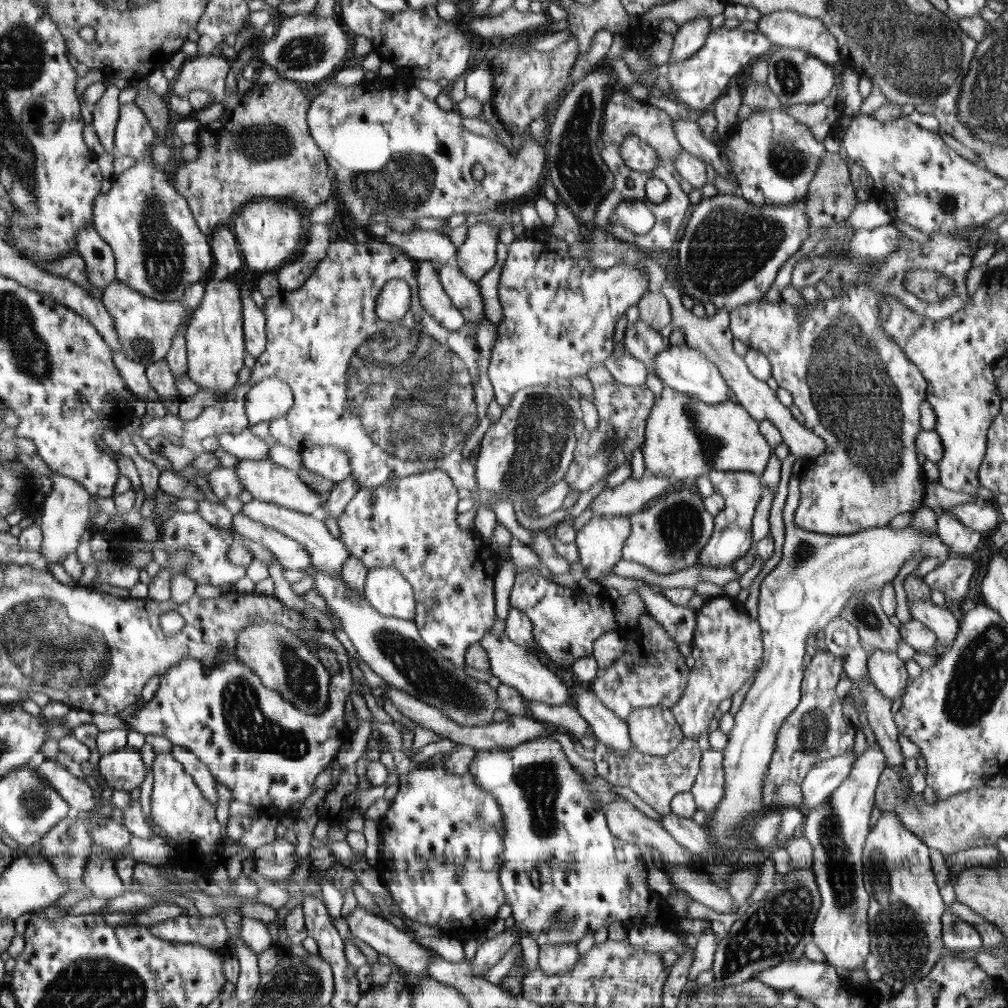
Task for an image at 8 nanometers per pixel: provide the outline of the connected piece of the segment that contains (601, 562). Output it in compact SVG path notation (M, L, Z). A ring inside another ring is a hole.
M595 516L584 524L575 540L583 575L600 583L601 577L612 573L630 535L631 517Z

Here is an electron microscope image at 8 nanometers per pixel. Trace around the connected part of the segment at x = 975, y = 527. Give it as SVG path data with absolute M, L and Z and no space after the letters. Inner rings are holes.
M967 502L948 508L956 519L967 528L978 533L989 533L996 530L1000 522L1000 514L993 503Z

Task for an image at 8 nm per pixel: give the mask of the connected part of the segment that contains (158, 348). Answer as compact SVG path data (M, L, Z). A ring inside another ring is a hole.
M117 280L103 289L101 300L112 316L114 330L118 333L125 357L145 366L167 356L175 337L180 333L180 325L188 317L188 308L184 302L148 298Z

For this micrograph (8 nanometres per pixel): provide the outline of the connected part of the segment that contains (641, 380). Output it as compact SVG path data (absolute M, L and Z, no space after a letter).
M624 352L620 358L610 356L605 367L615 380L626 386L642 386L647 382L647 366L632 353Z

